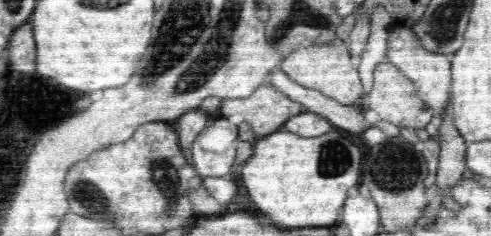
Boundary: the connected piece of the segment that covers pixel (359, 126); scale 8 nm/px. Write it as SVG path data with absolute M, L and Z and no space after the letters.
M280 66L271 72L270 79L272 79L270 83L274 83L274 87L278 87L279 90L282 89L282 93L286 93L292 101L302 103L308 111L316 111L342 131L362 136L367 129L373 127L373 124L364 117L364 111L358 106L341 104L318 91L292 83L290 77L286 77L286 73L280 71Z

